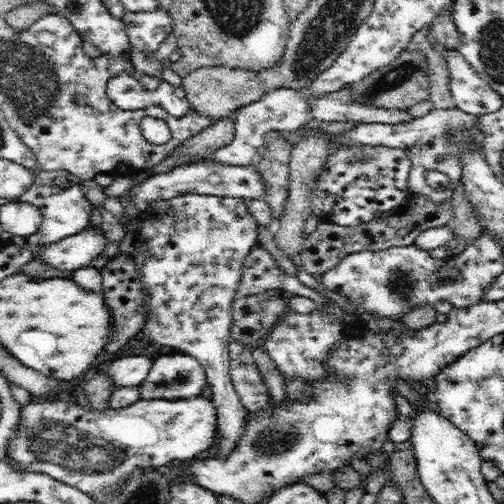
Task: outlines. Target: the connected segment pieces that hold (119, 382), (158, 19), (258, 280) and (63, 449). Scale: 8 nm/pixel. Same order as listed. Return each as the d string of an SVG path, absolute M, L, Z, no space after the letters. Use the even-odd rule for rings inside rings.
M147 354L118 357L111 362L107 375L115 388L120 388L120 386L139 386L150 372L153 358L153 356Z
M164 8L145 13L127 11L121 19L131 46L146 54L152 55L166 36L173 34L172 15Z
M262 246L254 247L246 257L242 270L242 282L236 297L278 289L284 295L297 295L310 298L317 304L326 305L330 300L299 282L296 275L287 275L280 270L270 253Z
M73 394L68 397L36 398L33 395L29 404L19 406L21 424L14 430L14 438L8 442L8 459L22 471L44 473L57 481L62 481L75 489L90 495L102 490L120 491L125 480L136 469L156 469L172 460L188 461L202 450L214 444L217 430L217 409L211 397L192 397L169 401L168 399L137 400L122 409L94 411L90 407L78 405Z

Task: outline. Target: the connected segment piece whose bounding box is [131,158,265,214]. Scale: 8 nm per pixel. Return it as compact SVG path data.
M209 158L196 161L186 166L180 166L164 172L164 174L150 175L142 181L134 190L131 198L132 204L144 213L144 210L156 202L168 198L176 198L180 194L210 194L216 196L228 196L234 198L250 198L252 200L262 199L265 193L265 186L261 174L258 174L256 165L250 166L228 166L220 164Z

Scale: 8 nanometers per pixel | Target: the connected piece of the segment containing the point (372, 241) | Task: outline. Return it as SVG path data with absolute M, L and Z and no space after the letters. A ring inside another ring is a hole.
M418 195L409 196L400 207L359 225L340 226L320 220L316 230L305 238L297 261L304 266L306 273L319 279L328 270L333 270L339 260L346 258L348 254L363 250L384 250L391 246L410 246L418 234L428 228L446 225L448 220L452 220L452 216L454 213L449 201L434 203L424 195Z

